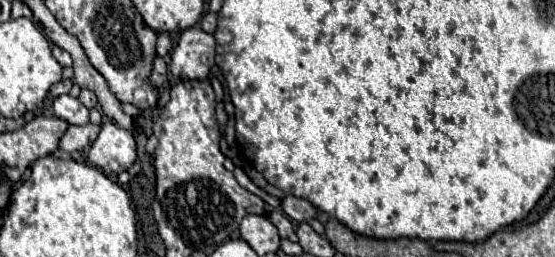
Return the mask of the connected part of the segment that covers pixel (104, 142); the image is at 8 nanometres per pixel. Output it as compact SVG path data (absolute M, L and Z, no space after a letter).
M107 121L91 145L87 159L107 175L127 171L137 161L135 137L127 129L115 125L113 121Z

